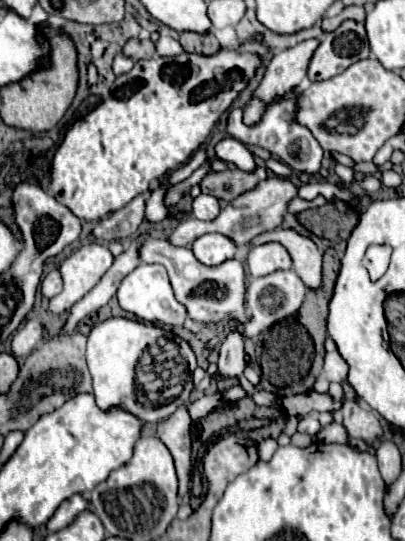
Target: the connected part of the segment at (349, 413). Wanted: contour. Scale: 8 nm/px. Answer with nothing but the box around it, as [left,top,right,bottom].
[342,401,382,445]

